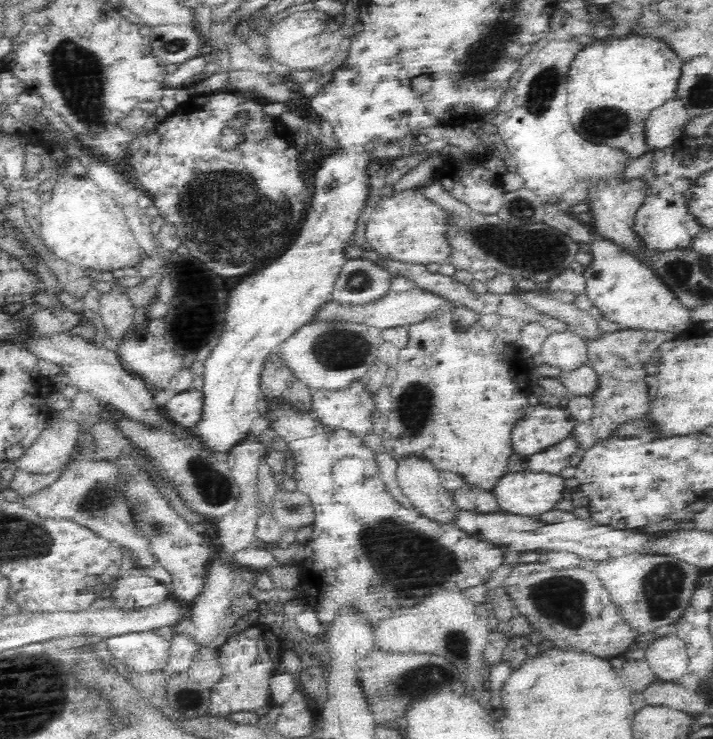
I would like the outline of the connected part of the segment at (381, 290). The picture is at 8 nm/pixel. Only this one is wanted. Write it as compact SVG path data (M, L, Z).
M368 257L351 259L336 276L330 298L342 305L366 305L399 285L385 268L376 266Z

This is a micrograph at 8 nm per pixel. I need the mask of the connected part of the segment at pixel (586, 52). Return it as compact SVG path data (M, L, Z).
M619 31L584 38L583 47L575 54L566 73L567 112L570 114L572 127L590 142L623 150L634 165L640 165L648 154L644 139L646 120L654 109L674 99L682 65L683 60L672 50L669 43L662 39L661 34Z

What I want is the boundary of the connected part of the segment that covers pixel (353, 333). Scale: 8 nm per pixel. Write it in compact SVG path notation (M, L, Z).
M328 319L312 320L282 342L278 348L278 354L294 377L311 390L338 391L345 390L351 383L360 381L368 373L369 368L376 365L378 362L376 352L382 343L381 331L376 332L374 328L361 323Z

